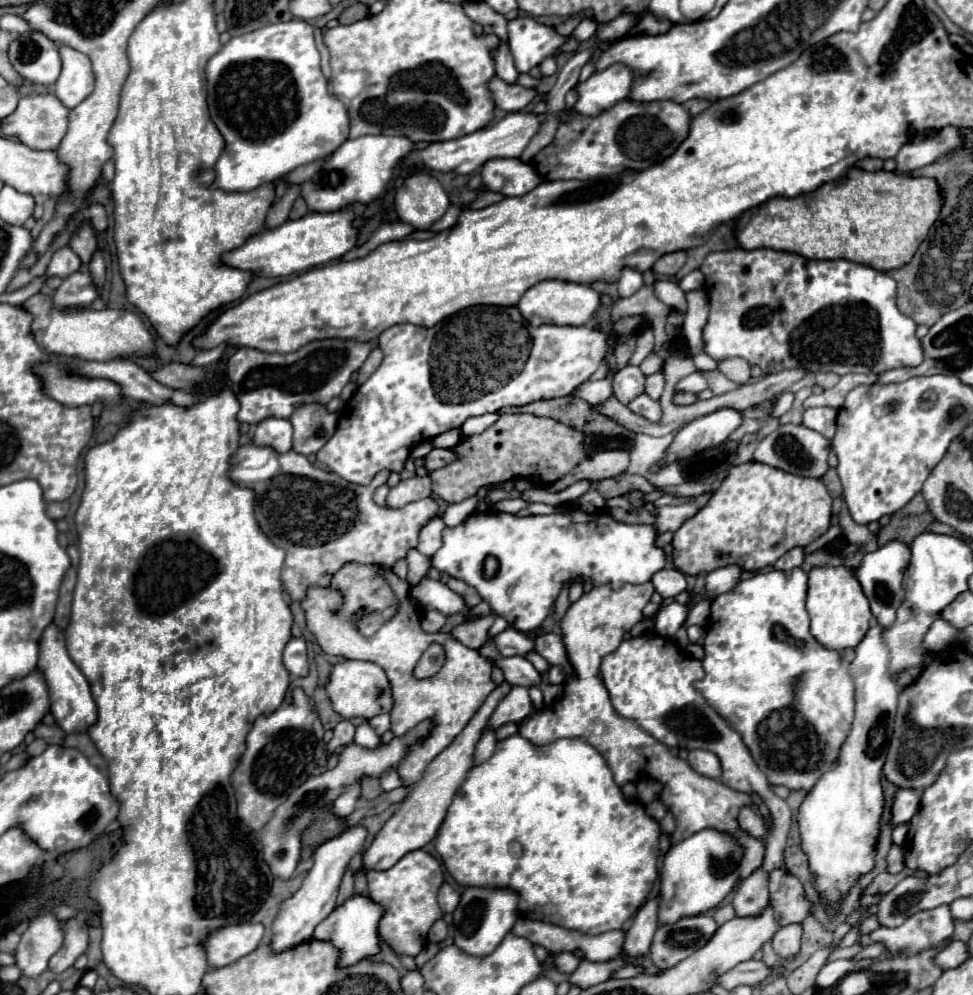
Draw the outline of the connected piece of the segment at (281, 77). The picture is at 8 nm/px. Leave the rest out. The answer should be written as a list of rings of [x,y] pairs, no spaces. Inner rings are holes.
[[[301,19],[267,25],[229,39],[207,63],[207,103],[213,123],[225,137],[225,151],[215,165],[217,177],[213,183],[223,191],[253,191],[263,183],[281,179],[301,165],[329,157],[349,135],[347,109],[327,91],[313,27]]]

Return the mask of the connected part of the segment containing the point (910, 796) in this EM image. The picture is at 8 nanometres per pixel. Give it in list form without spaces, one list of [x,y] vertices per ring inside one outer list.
[[[899,789],[893,803],[893,825],[909,823],[911,817],[919,811],[921,805],[921,793],[917,789]]]

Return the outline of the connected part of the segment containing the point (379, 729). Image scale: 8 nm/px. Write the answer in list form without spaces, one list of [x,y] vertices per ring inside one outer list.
[[[377,715],[369,721],[369,725],[375,729],[375,733],[381,737],[385,731],[389,731],[389,715]]]

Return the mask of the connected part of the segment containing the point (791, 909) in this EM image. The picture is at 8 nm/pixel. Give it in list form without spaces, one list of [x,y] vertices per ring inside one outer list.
[[[781,867],[769,873],[769,903],[779,927],[801,923],[811,911],[799,879]]]

